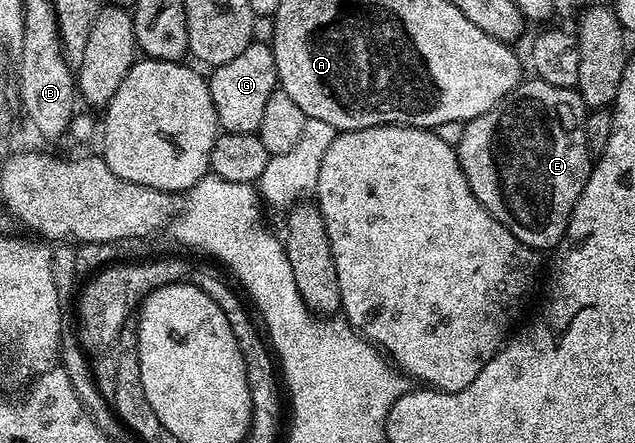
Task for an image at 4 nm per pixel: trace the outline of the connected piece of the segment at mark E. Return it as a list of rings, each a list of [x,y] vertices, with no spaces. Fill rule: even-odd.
[[[527,78],[520,82],[504,100],[497,102],[497,106],[493,106],[485,114],[465,123],[464,133],[457,147],[459,165],[477,198],[477,202],[481,202],[481,206],[485,206],[485,210],[489,210],[489,214],[493,214],[493,218],[497,218],[497,222],[501,222],[501,226],[508,228],[521,243],[527,244],[533,249],[544,250],[543,248],[548,248],[551,250],[561,243],[565,230],[569,226],[569,218],[573,214],[573,206],[577,206],[577,198],[581,198],[581,190],[585,190],[585,182],[593,167],[593,157],[585,142],[585,118],[588,111],[587,105],[584,104],[575,88],[549,86],[549,82],[544,80]]]

